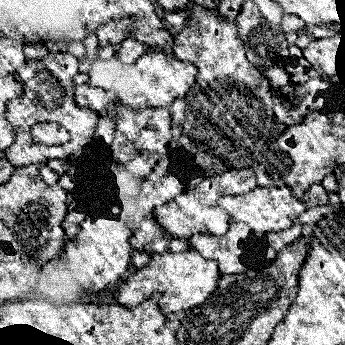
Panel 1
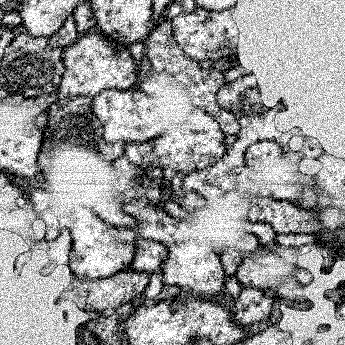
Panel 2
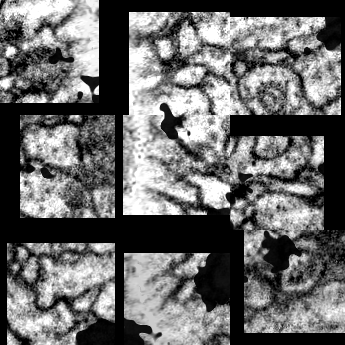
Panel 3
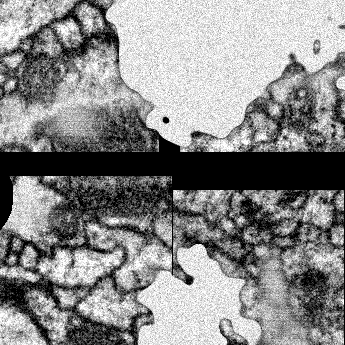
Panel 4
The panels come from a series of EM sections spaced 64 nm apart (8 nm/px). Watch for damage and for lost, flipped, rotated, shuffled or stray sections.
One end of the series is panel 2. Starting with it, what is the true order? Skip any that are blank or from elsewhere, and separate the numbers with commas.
2, 3, 4, 1

